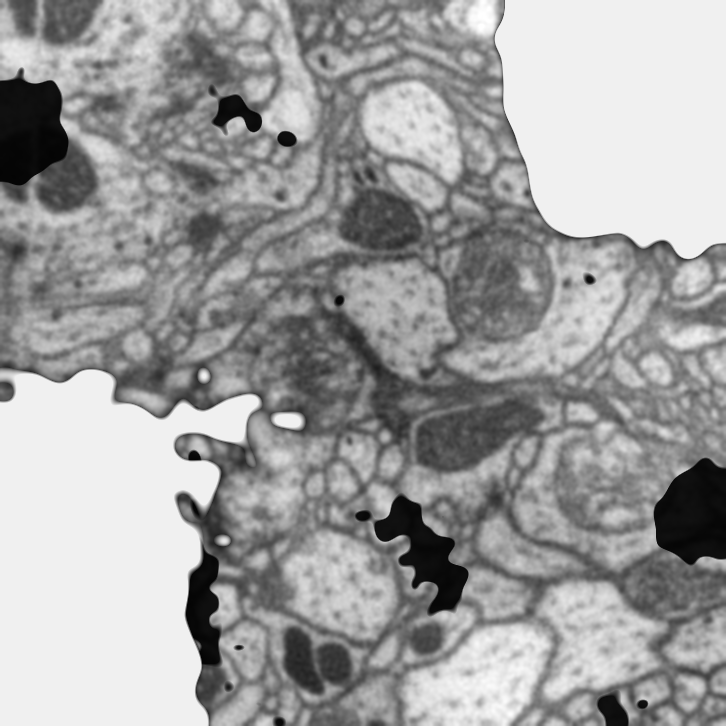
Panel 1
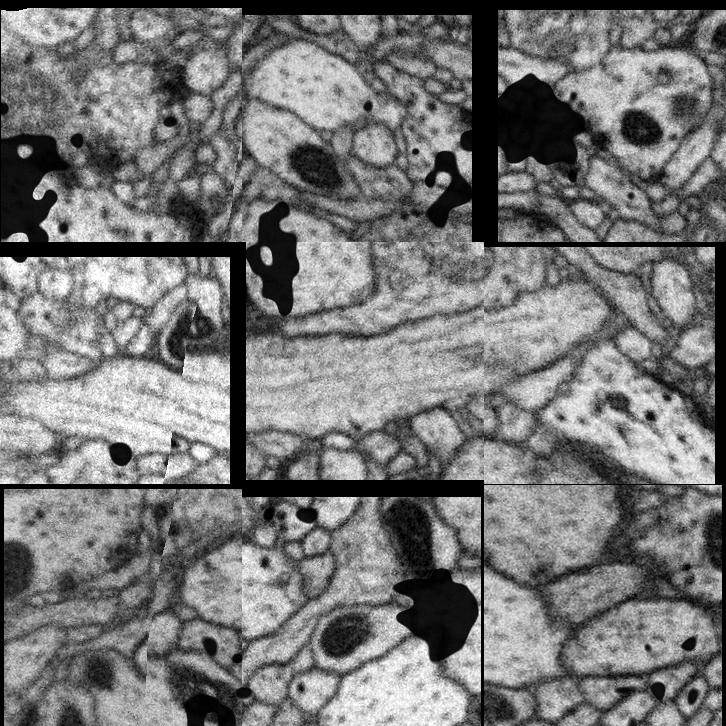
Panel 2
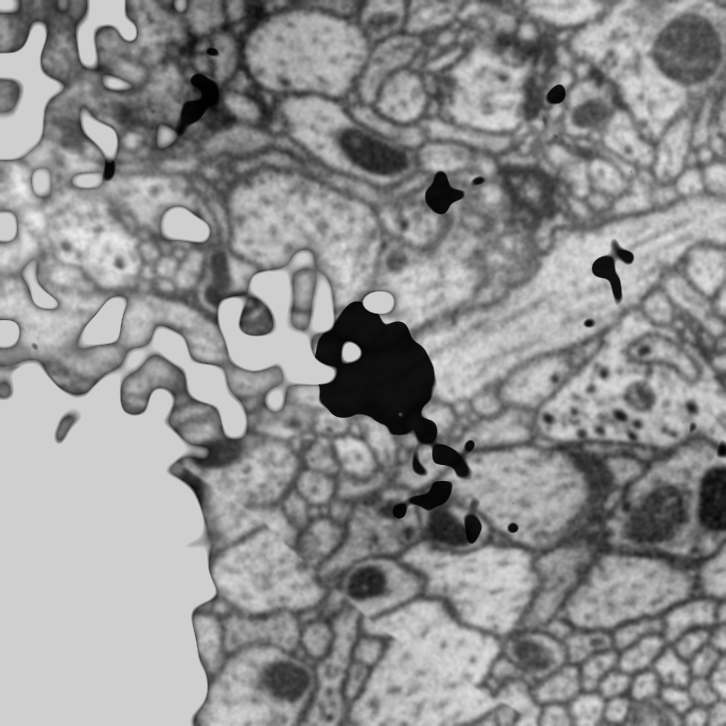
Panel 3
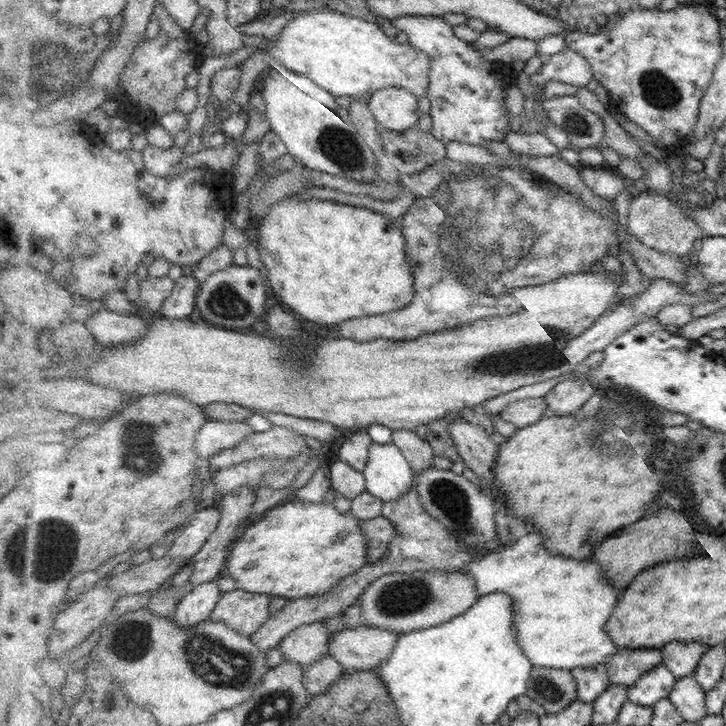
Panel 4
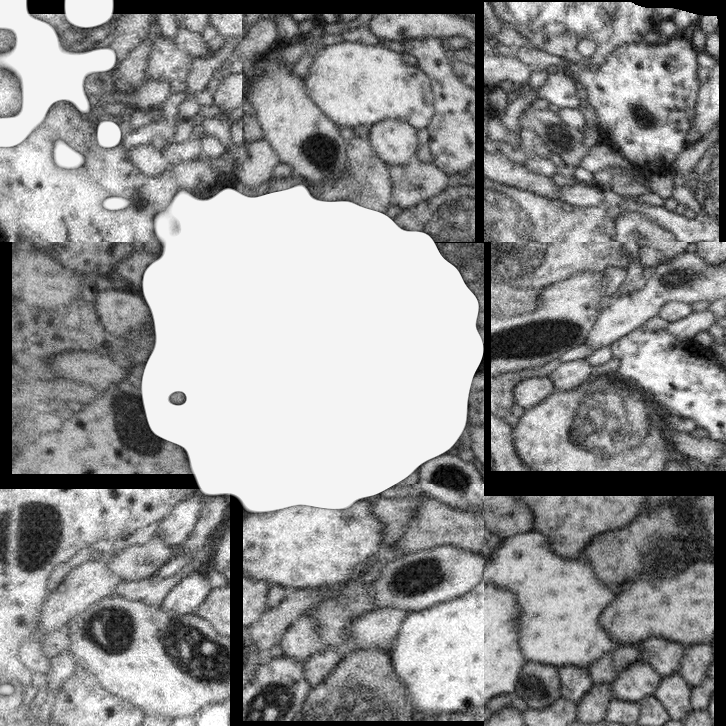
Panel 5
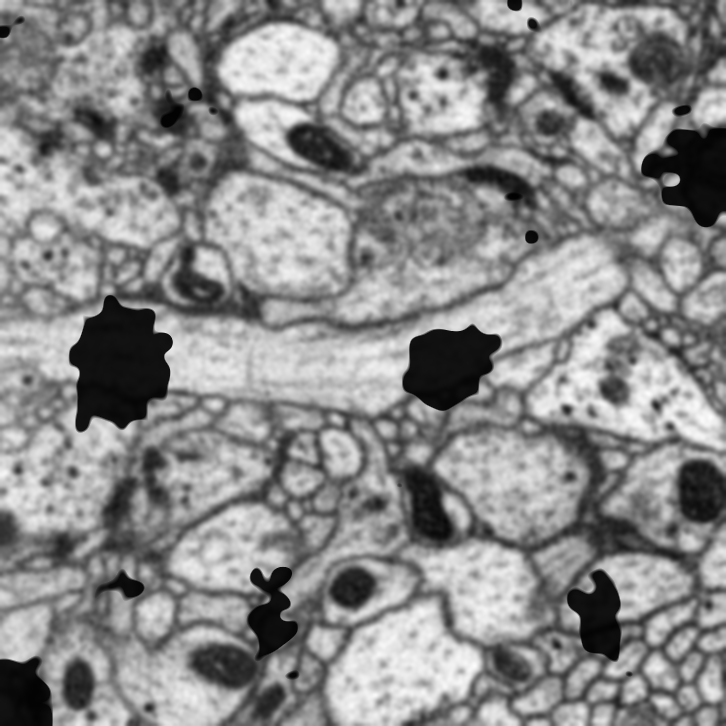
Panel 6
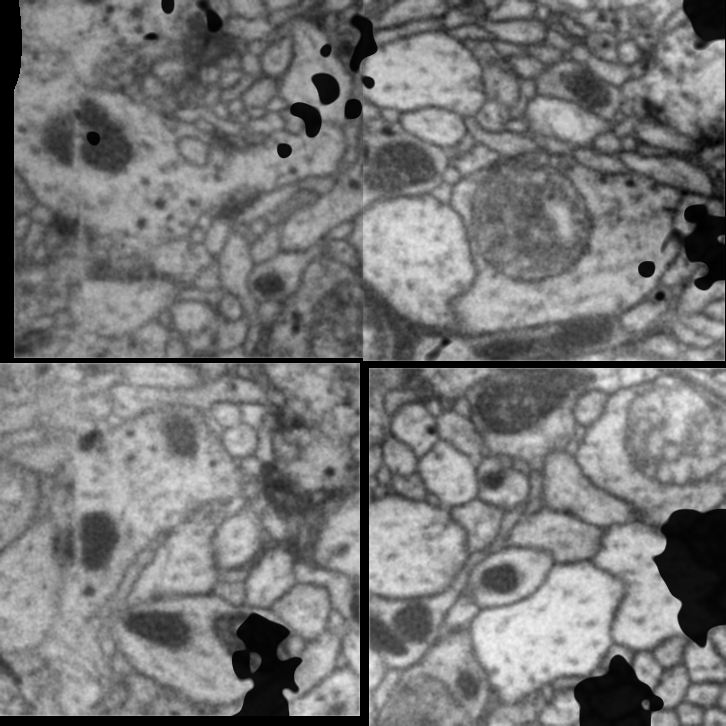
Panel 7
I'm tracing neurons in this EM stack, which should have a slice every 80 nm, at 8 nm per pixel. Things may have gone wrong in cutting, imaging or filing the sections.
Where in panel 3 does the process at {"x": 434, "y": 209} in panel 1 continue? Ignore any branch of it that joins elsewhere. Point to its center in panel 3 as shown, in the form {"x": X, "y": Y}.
{"x": 404, "y": 101}

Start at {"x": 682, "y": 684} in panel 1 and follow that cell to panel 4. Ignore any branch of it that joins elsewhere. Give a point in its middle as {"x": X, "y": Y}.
{"x": 711, "y": 670}

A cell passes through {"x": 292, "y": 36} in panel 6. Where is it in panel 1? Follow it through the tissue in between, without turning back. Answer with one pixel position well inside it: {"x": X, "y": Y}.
{"x": 415, "y": 121}

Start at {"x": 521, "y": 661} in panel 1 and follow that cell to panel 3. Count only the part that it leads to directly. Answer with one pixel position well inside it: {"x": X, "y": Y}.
{"x": 437, "y": 675}

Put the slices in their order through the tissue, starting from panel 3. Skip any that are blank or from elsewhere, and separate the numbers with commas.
3, 6, 2, 4, 5, 7, 1

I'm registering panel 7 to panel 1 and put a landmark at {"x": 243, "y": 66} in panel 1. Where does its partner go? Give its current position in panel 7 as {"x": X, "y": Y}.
{"x": 254, "y": 41}

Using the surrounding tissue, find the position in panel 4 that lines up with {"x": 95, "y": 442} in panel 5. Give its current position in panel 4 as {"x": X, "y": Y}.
{"x": 93, "y": 471}

